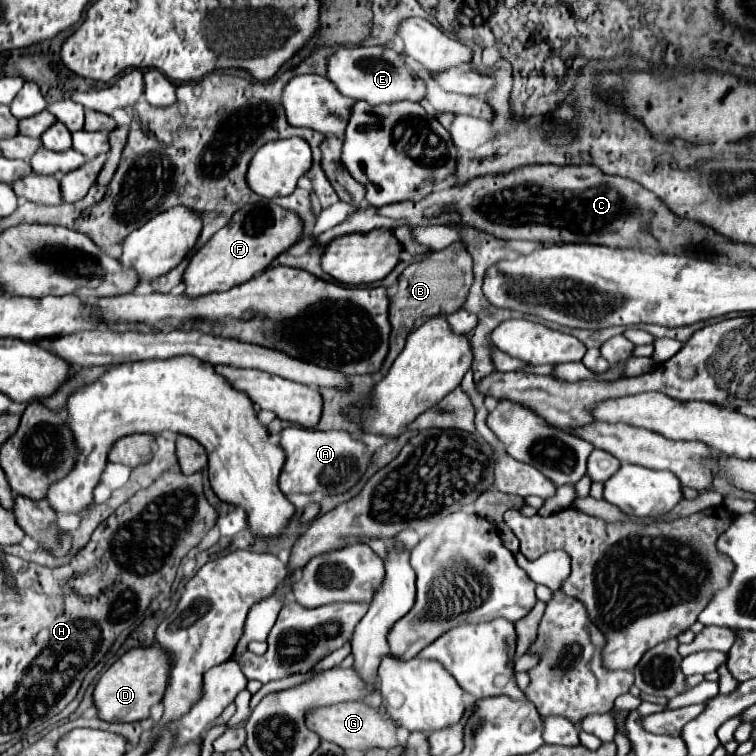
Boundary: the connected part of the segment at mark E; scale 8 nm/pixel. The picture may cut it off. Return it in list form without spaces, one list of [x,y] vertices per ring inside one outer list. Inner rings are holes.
[[[342,47],[328,59],[328,79],[338,91],[352,99],[364,99],[372,105],[396,103],[402,99],[422,101],[426,95],[426,83],[418,73],[390,47]]]

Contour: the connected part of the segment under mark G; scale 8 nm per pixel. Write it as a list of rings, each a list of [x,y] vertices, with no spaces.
[[[344,701],[328,707],[316,707],[306,711],[306,727],[320,735],[324,741],[332,741],[344,751],[368,751],[372,747],[394,747],[398,745],[396,739],[396,725],[390,719],[380,715],[380,709],[374,709],[362,701]]]

